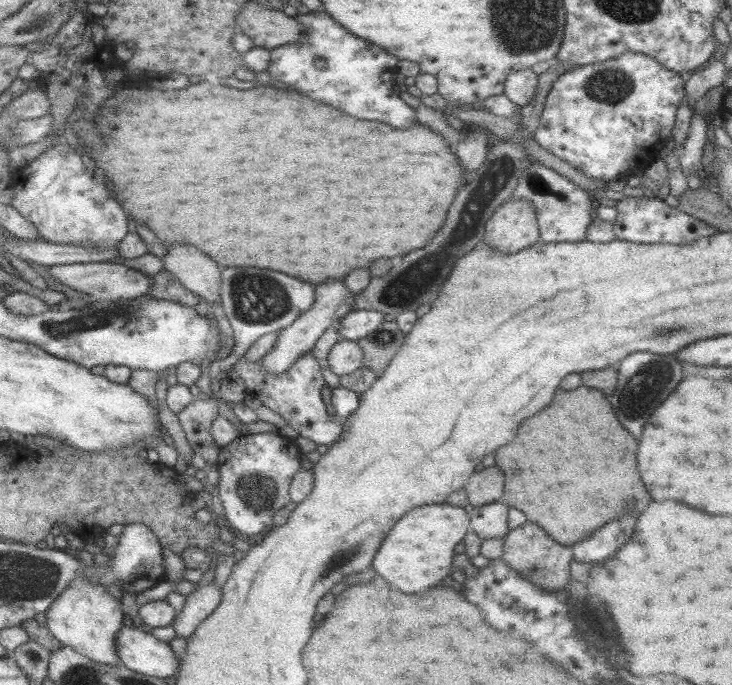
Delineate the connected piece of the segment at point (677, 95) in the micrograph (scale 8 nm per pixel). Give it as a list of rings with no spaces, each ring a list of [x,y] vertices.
[[[623,52],[621,56],[603,62],[574,66],[553,82],[533,139],[541,148],[589,178],[607,182],[633,174],[633,170],[643,171],[658,157],[660,148],[669,142],[677,107],[685,96],[684,82],[679,75],[649,56],[635,52]]]

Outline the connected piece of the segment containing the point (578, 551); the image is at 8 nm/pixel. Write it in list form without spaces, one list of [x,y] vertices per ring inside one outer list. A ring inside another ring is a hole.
[[[621,516],[599,526],[581,542],[574,542],[570,546],[573,560],[583,564],[601,564],[607,556],[611,556],[629,540],[633,526],[635,526],[633,516]]]

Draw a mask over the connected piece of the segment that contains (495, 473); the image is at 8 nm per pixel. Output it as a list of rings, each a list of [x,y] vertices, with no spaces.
[[[496,465],[473,472],[469,480],[462,485],[467,503],[473,507],[491,504],[501,498],[503,492],[503,473]]]

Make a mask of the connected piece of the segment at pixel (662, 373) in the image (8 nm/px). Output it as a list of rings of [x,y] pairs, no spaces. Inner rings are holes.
[[[631,352],[617,364],[618,375],[613,392],[615,402],[609,402],[613,406],[613,412],[619,420],[619,424],[635,438],[639,440],[641,428],[647,422],[649,414],[667,398],[667,394],[677,386],[683,377],[683,366],[674,355],[656,355],[652,352]]]

